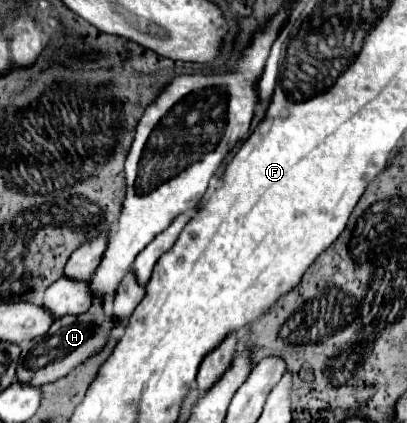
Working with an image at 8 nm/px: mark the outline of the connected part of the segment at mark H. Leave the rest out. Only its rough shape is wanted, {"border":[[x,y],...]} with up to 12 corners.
{"border":[[98,301],[54,321],[18,361],[42,387],[104,347],[114,321]]}

